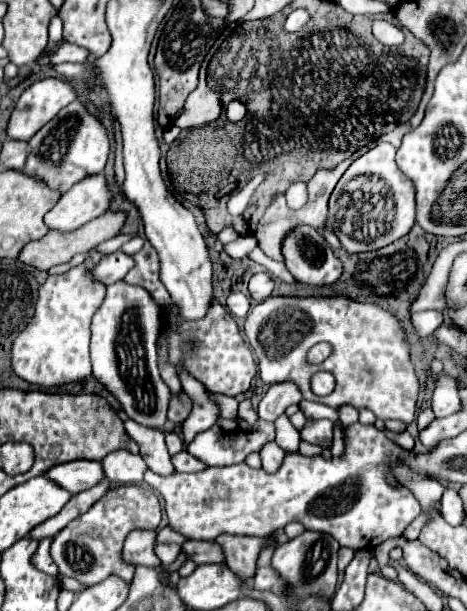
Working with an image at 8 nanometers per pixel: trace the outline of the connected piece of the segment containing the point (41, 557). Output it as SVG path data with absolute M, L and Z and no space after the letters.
M52 538L40 540L40 546L38 546L38 550L36 550L32 562L34 562L34 566L36 566L38 570L42 570L42 572L46 572L46 574L50 574L50 576L58 576L58 568L56 568L56 564L54 564L54 560L50 558L50 552L48 552L50 542L52 542Z

